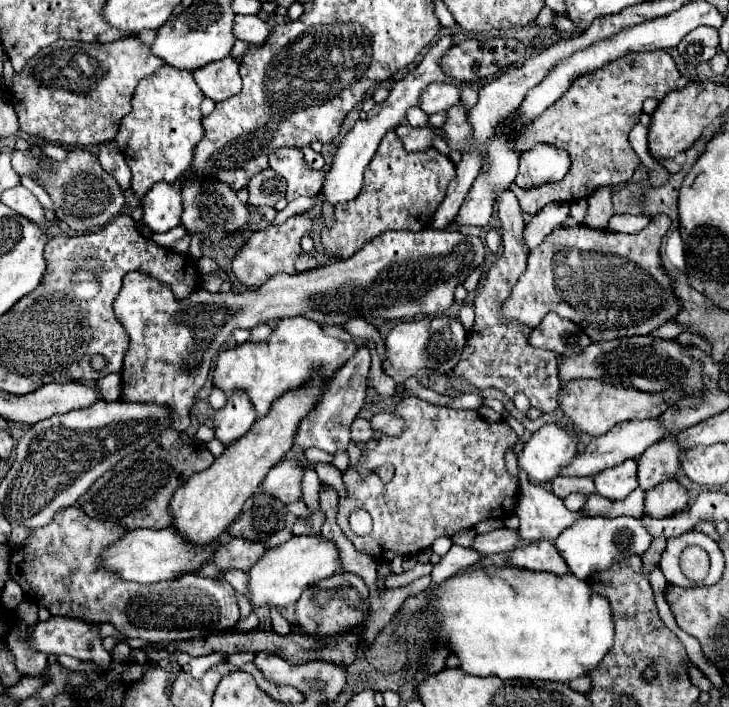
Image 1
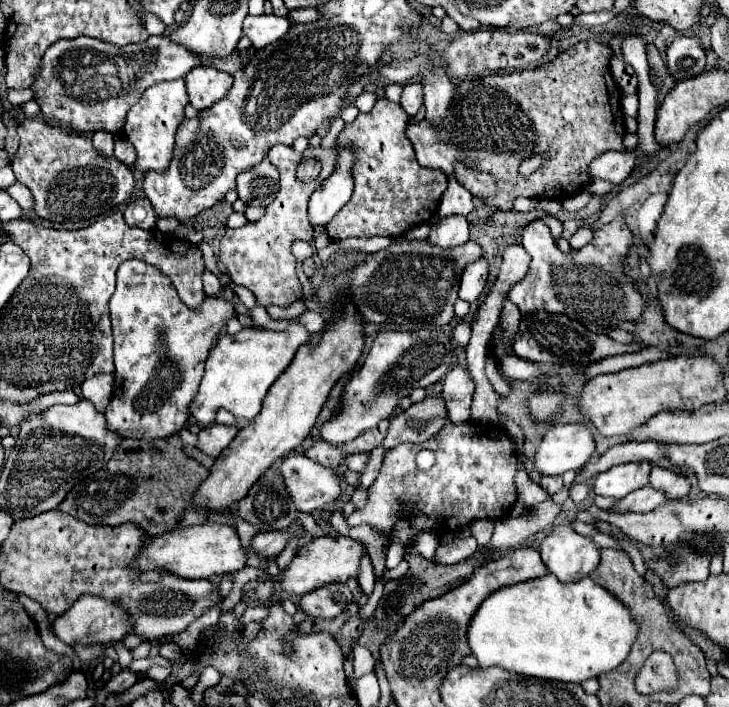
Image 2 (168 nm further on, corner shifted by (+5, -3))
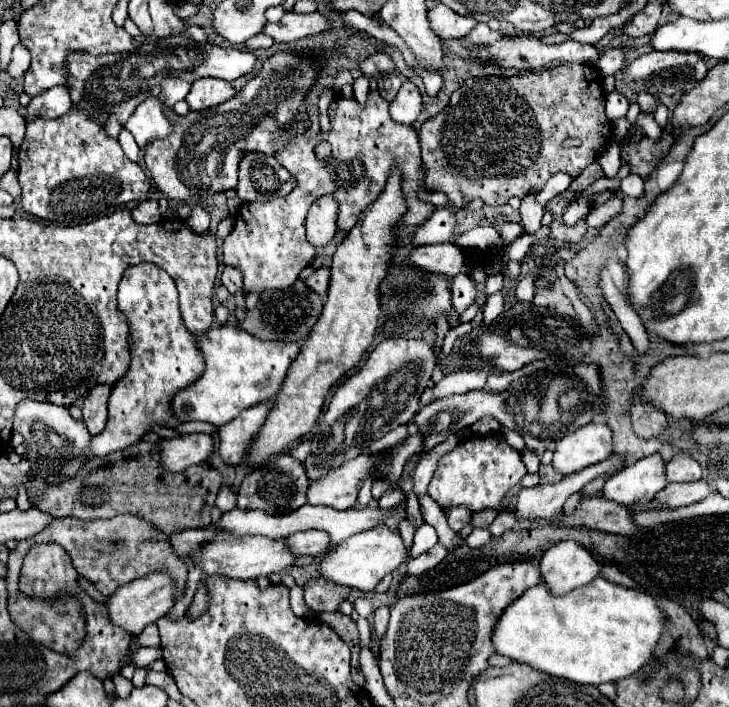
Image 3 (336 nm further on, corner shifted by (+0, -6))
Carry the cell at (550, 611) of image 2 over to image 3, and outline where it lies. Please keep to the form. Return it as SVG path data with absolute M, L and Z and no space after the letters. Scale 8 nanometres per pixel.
M598 576L594 582L588 582L586 586L564 596L552 596L544 584L528 588L518 600L512 602L512 606L504 610L502 618L498 620L498 626L494 628L494 648L498 654L510 656L512 660L528 664L536 670L544 670L552 676L598 686L628 678L646 666L654 656L664 626L666 616L650 594L634 588L622 588L620 584Z

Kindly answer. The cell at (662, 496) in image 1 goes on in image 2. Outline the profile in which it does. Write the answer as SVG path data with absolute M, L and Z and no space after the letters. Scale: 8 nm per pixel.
M653 467L651 475L649 475L649 487L665 491L667 501L675 501L675 499L683 499L683 497L689 495L691 483L683 475L677 475L669 469Z

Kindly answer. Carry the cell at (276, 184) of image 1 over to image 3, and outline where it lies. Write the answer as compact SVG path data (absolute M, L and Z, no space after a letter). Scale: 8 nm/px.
M250 152L238 166L236 196L242 202L266 202L270 198L286 196L294 188L294 178L274 156Z

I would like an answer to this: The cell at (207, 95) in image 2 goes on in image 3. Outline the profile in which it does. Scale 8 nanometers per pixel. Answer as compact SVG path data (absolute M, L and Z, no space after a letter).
M202 78L192 84L186 102L190 110L206 110L230 100L236 94L236 88L230 82L218 78Z

